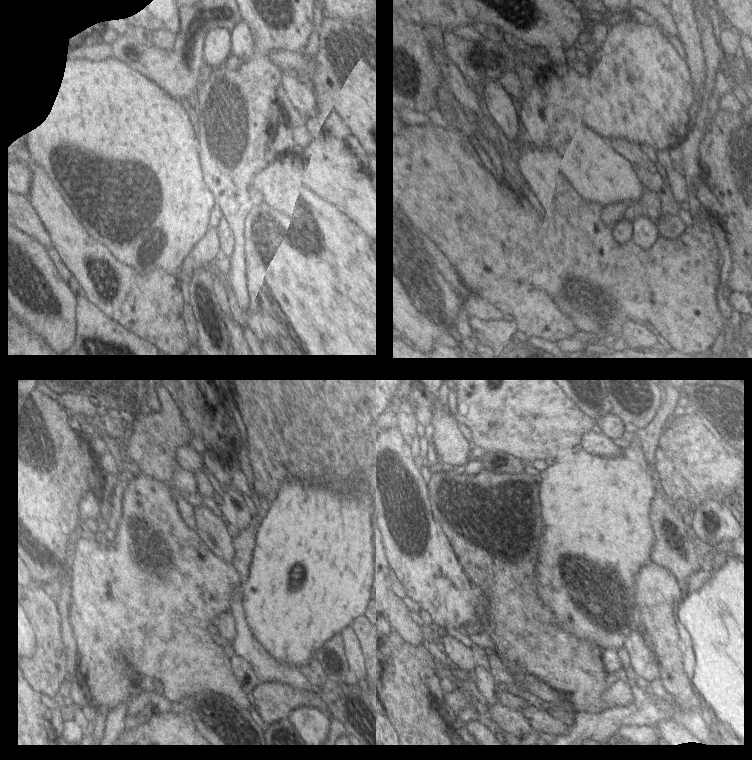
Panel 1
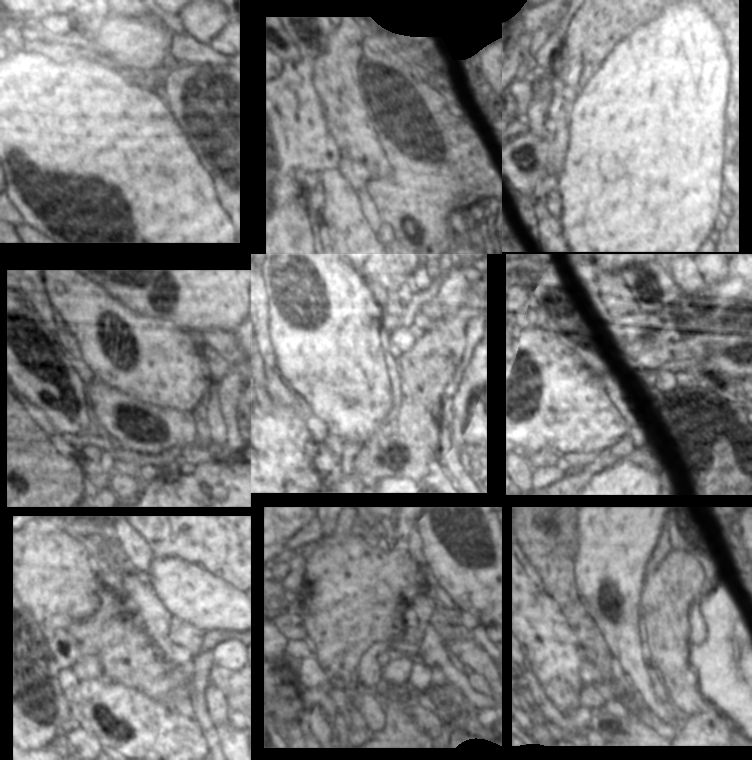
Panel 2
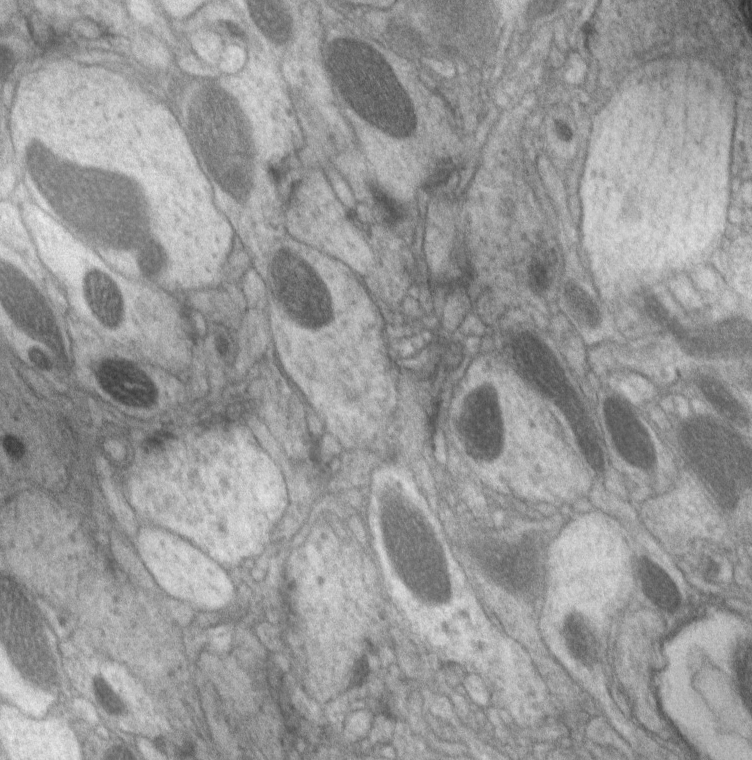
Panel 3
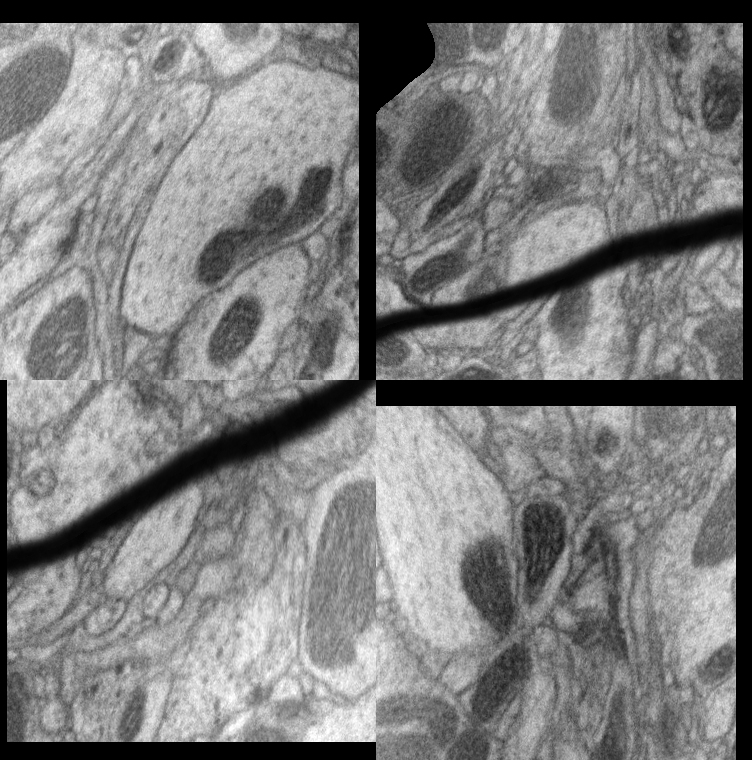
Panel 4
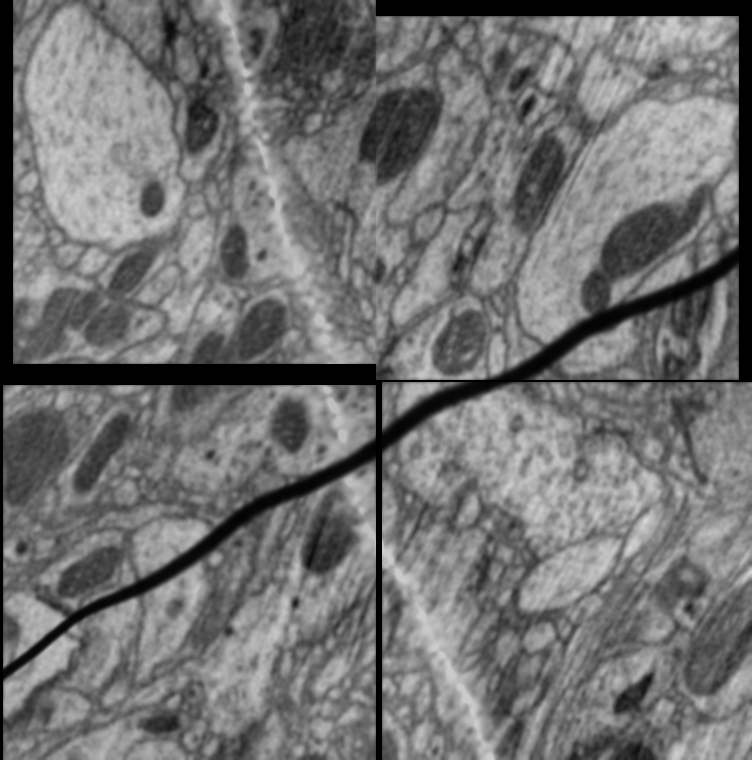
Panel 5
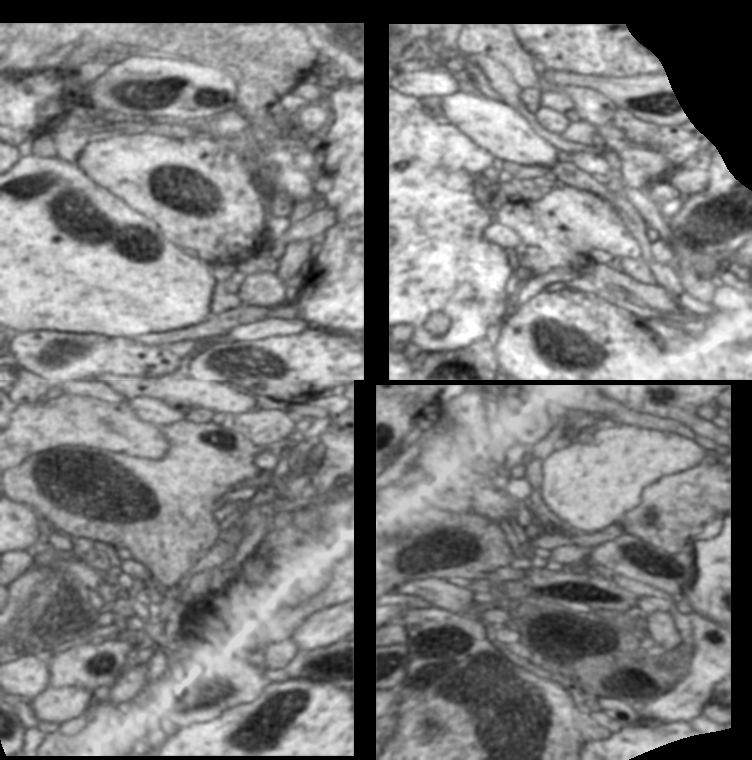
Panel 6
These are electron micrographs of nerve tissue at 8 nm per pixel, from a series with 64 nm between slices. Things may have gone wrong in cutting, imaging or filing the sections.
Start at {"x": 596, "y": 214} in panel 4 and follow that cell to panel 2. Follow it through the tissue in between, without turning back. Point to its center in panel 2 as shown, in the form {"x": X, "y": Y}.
{"x": 620, "y": 518}

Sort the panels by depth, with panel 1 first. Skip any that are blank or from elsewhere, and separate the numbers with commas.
1, 3, 2, 5, 6, 4

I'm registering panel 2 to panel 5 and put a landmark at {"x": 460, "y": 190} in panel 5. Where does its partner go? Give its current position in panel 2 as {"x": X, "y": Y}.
{"x": 327, "y": 148}

